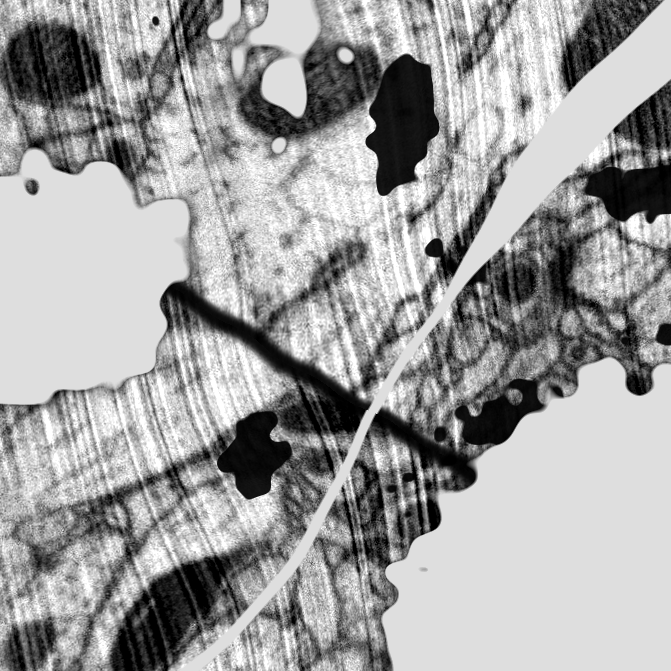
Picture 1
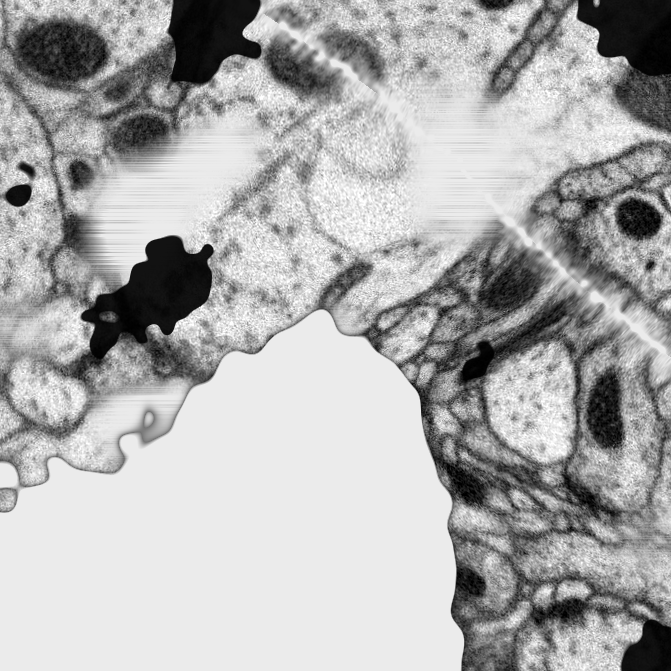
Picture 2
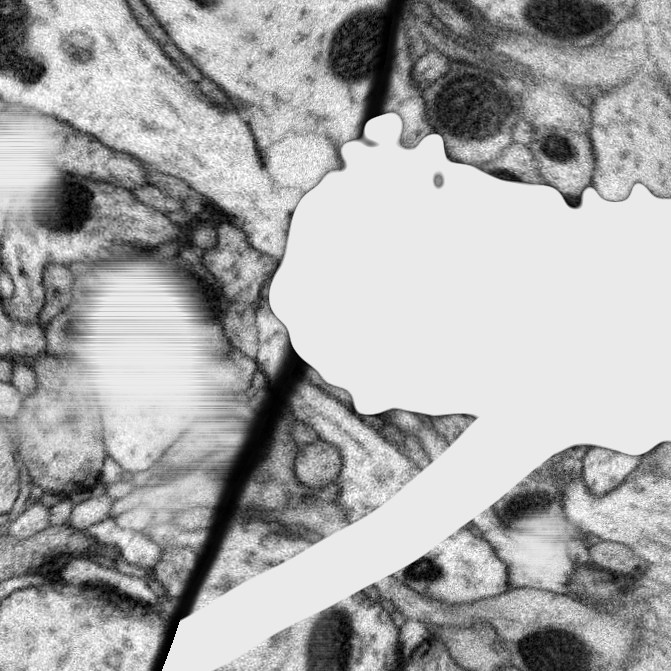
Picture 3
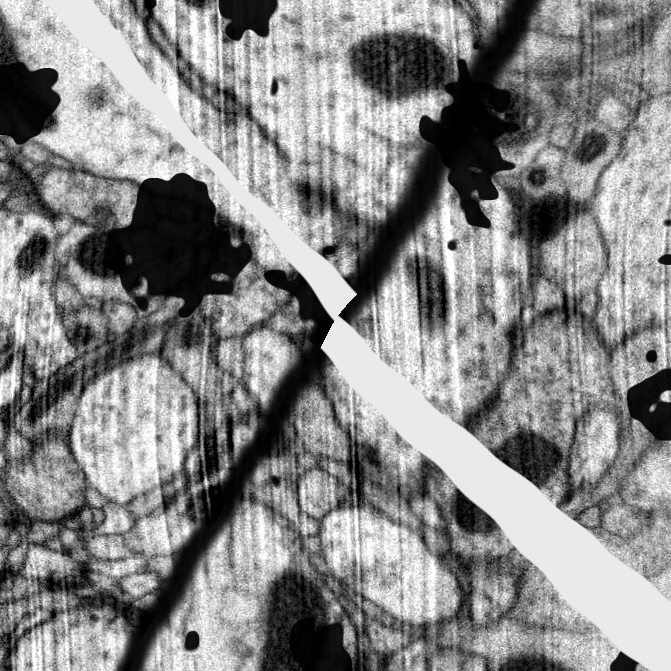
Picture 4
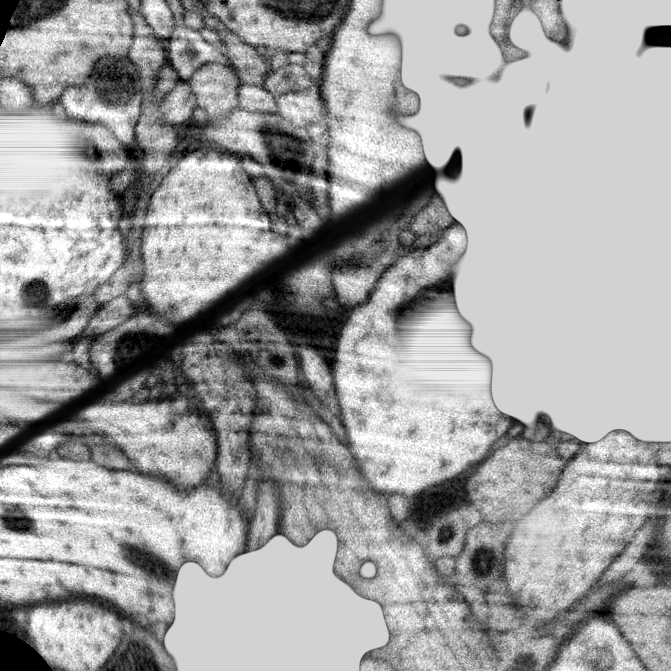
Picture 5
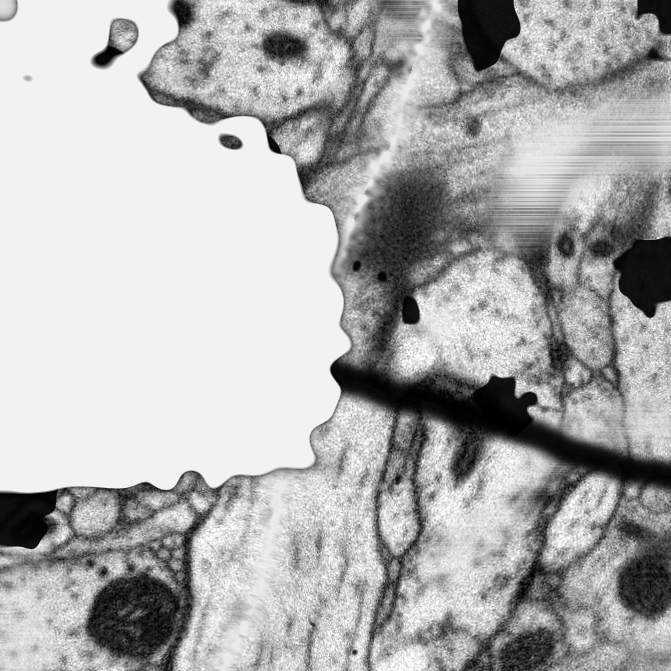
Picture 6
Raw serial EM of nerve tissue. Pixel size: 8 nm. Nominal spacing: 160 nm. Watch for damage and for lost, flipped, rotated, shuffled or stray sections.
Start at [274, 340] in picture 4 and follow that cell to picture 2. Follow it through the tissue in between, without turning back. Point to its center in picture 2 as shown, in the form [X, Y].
[404, 342]

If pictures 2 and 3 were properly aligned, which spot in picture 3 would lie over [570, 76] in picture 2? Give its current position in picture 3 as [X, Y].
[113, 47]

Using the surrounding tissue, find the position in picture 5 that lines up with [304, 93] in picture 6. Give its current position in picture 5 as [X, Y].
[168, 534]

